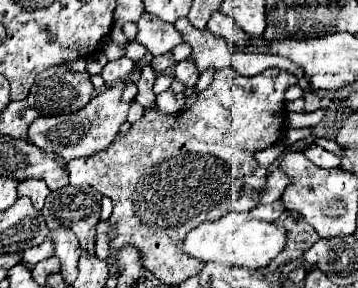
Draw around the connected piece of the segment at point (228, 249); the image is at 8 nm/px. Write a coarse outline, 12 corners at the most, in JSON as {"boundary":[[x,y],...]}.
{"boundary":[[227,213],[191,229],[181,251],[241,269],[269,265],[285,229]]}

